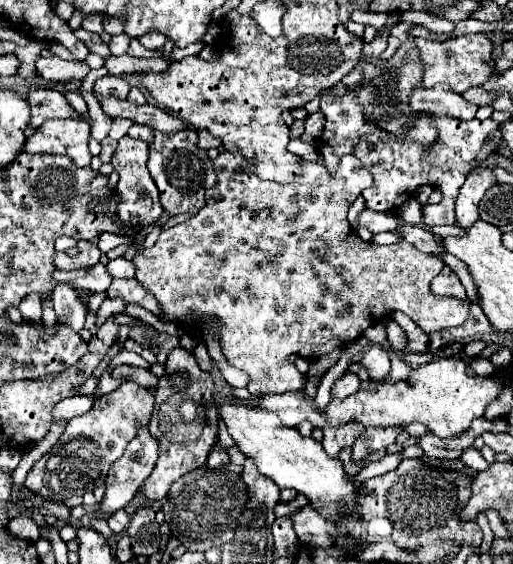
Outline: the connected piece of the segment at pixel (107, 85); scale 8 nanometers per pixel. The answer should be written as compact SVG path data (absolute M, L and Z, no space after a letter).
M122 75L122 77L100 77L94 85L94 91L102 93L102 95L126 97L130 91L130 81L126 75Z

